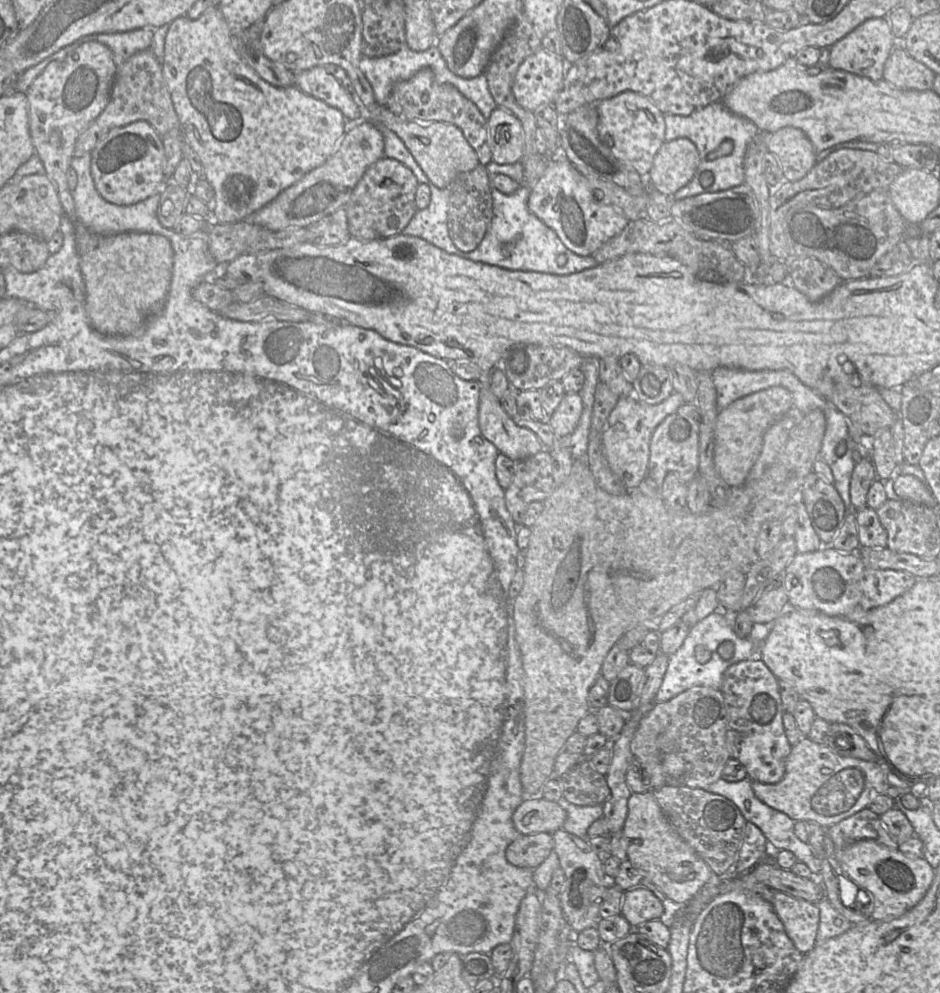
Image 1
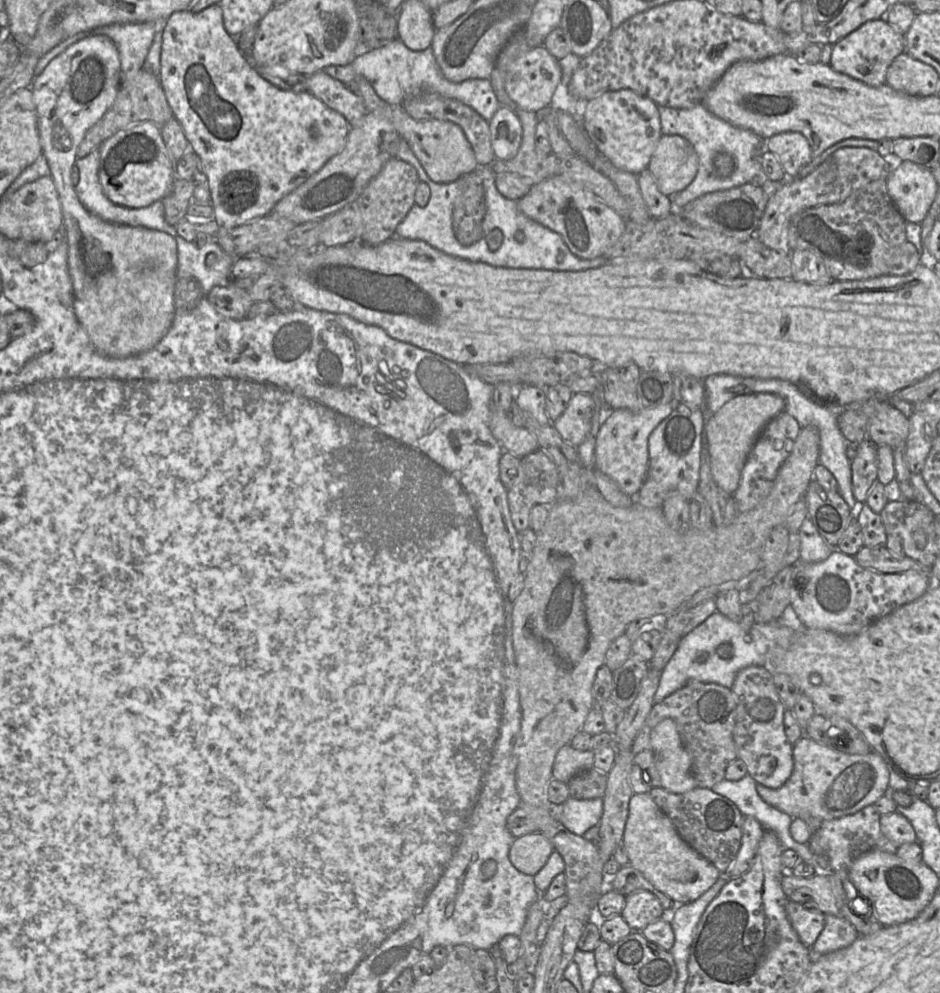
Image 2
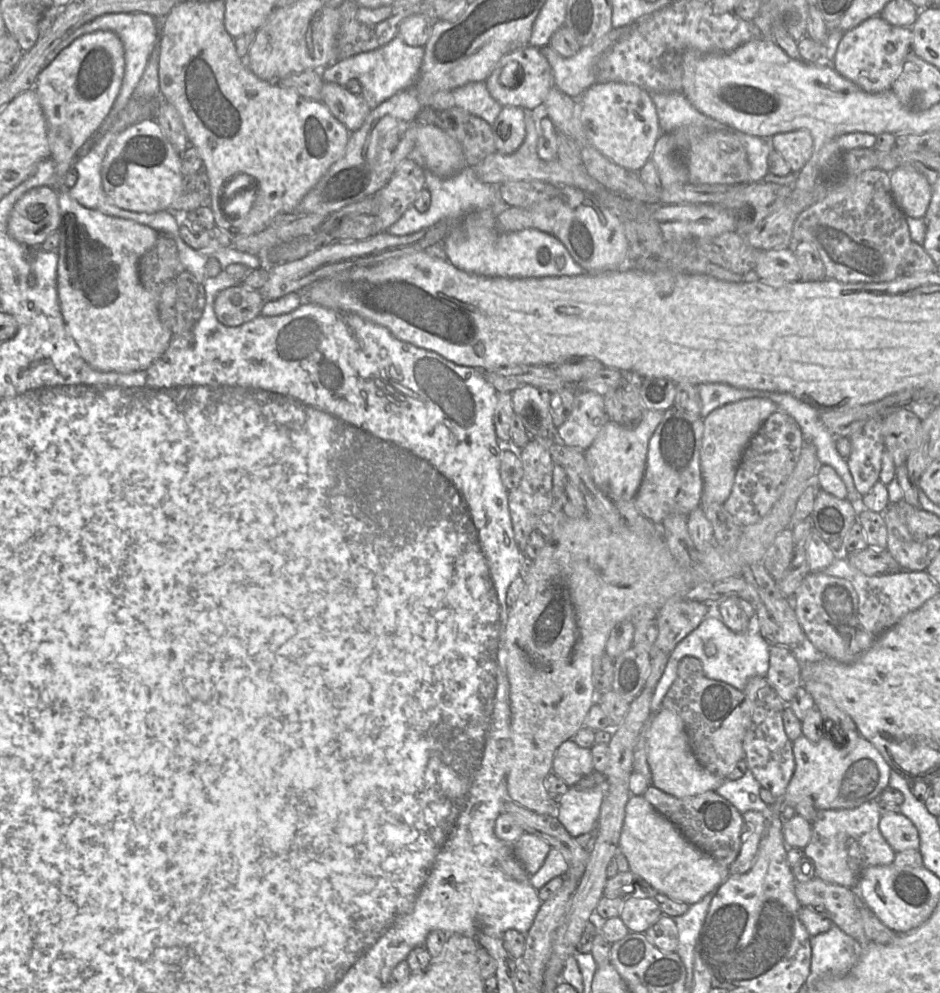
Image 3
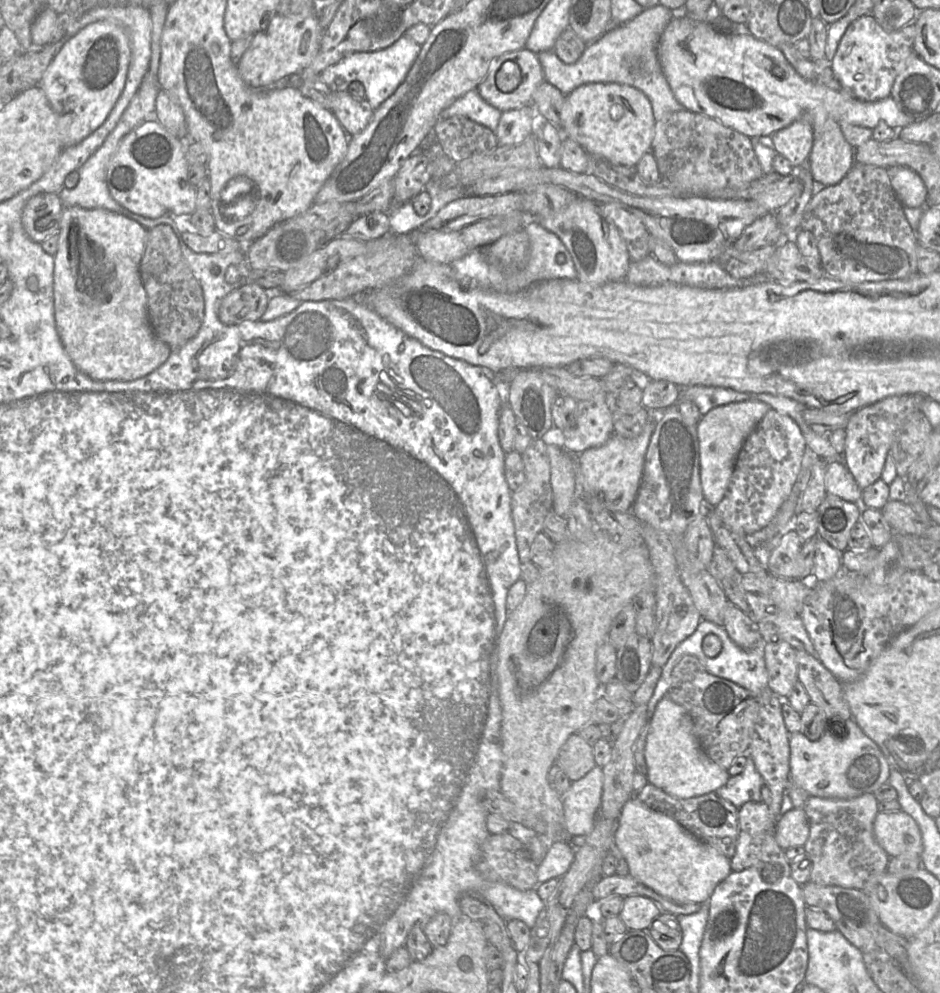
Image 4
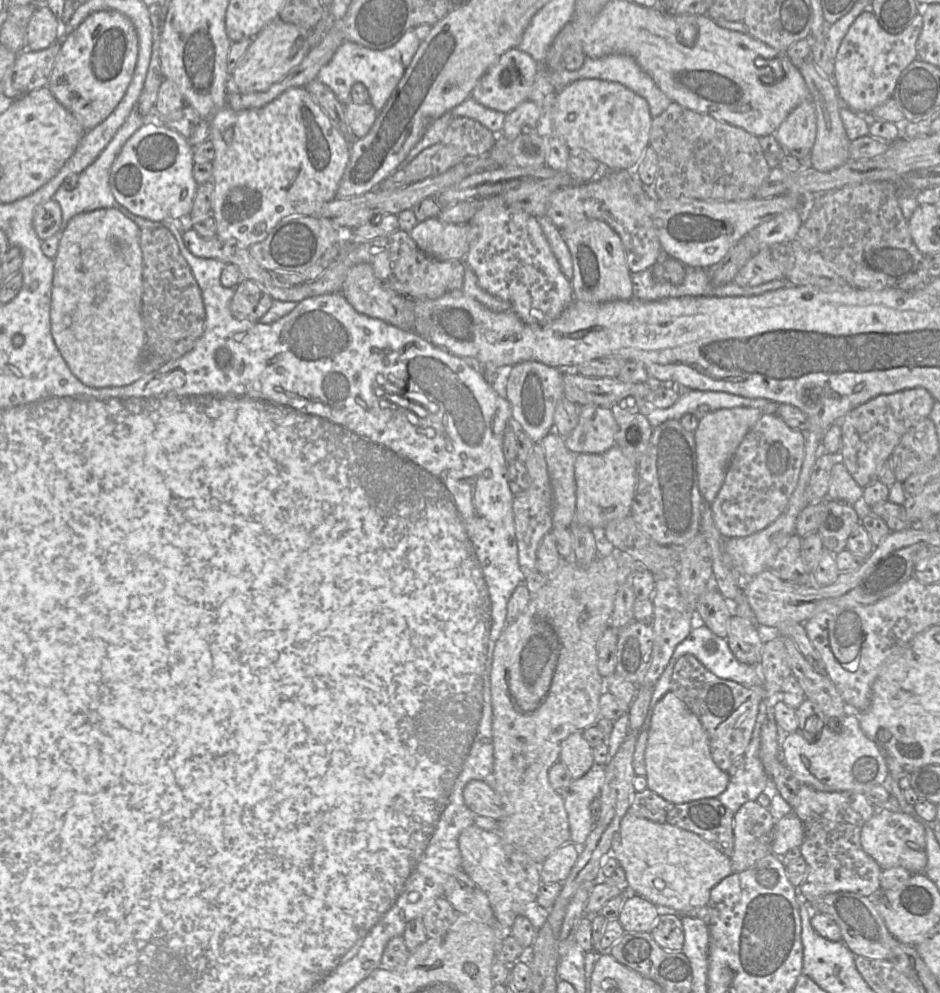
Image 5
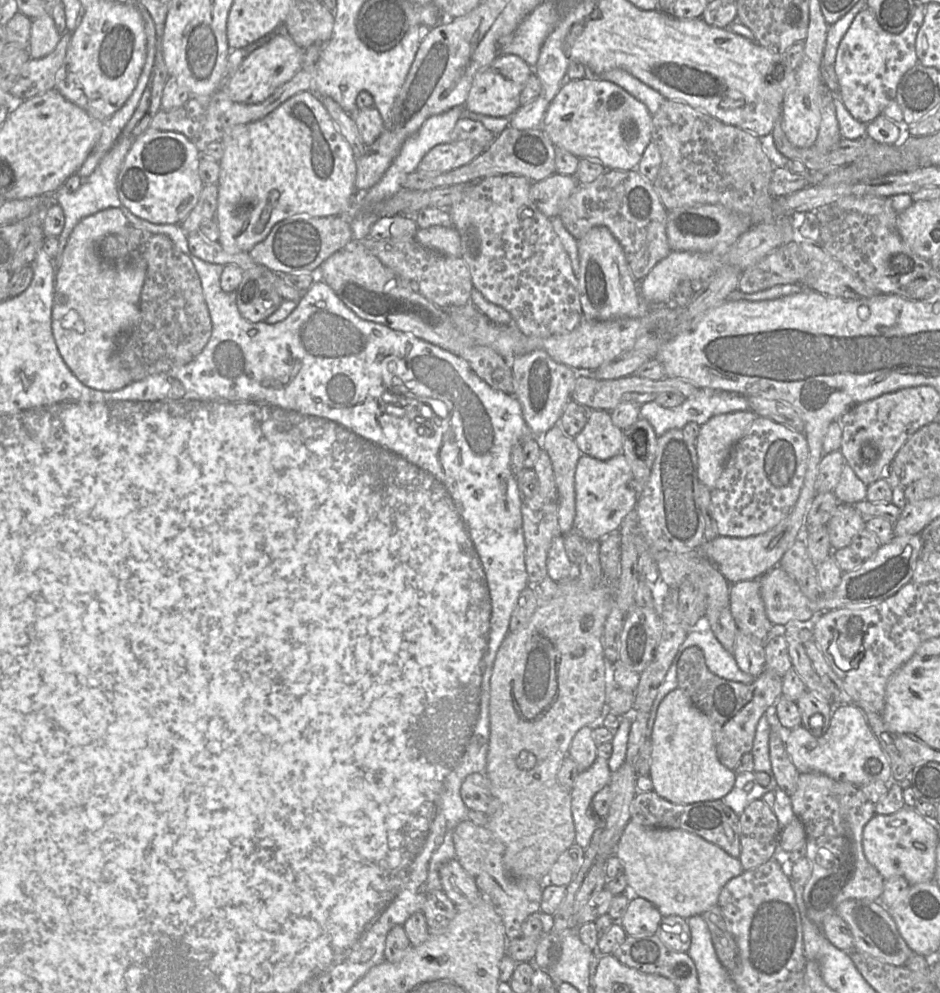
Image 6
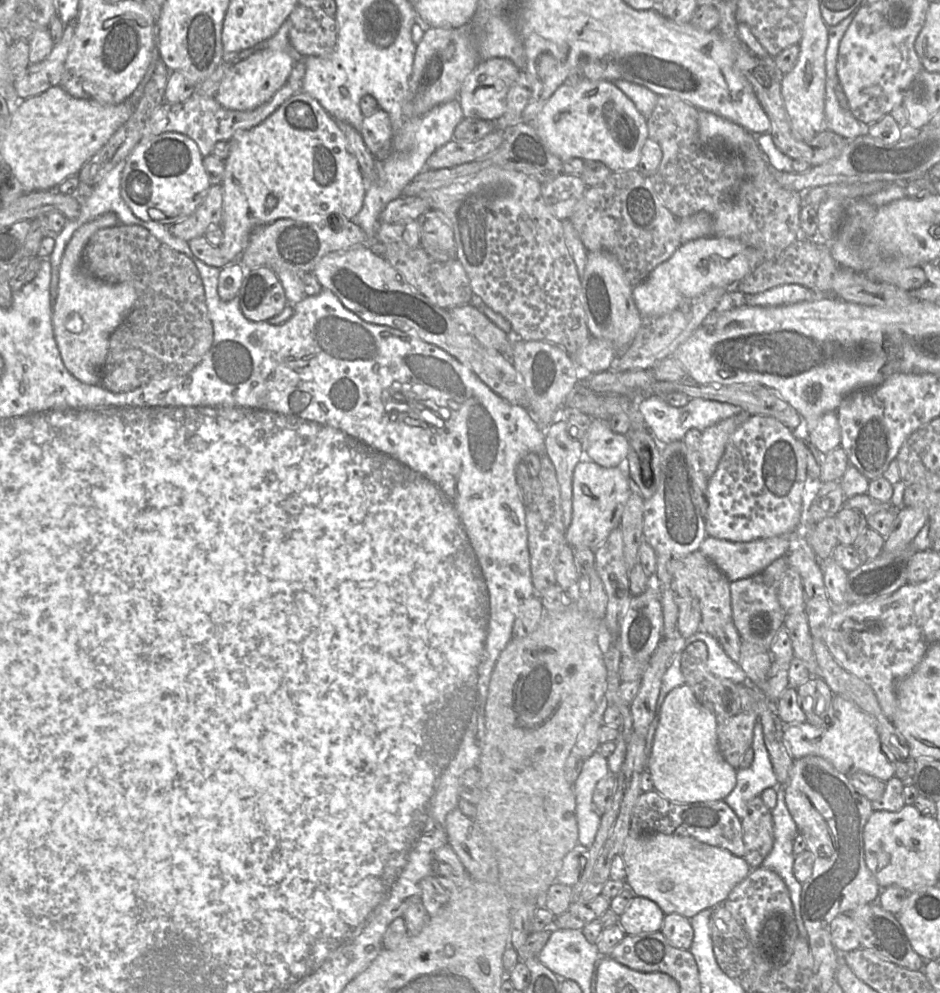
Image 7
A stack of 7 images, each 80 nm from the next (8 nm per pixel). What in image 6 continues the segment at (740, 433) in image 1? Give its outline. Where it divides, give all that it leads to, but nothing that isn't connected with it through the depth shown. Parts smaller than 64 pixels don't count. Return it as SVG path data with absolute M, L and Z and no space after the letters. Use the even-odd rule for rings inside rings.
M751 410L711 417L700 428L696 439L698 479L711 491L721 476L736 442L758 417Z

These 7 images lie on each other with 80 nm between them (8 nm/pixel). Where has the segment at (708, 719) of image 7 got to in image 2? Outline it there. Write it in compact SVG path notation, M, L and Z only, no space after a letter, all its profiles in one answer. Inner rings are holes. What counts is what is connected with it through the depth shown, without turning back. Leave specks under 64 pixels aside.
M663 719L653 728L650 744L660 775L660 787L675 794L698 787L691 772L691 758L672 719Z

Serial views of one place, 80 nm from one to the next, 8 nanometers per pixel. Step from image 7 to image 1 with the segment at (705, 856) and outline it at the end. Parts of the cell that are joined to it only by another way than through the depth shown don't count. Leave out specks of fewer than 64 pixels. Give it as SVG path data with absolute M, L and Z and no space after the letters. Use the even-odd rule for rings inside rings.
M652 792L632 793L622 829L628 860L678 904L687 904L716 875L708 864L679 836Z

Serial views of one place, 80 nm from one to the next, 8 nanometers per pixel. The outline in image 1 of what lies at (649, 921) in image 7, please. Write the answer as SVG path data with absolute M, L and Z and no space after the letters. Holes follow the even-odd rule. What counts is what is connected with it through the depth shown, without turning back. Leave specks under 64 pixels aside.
M634 887L624 893L621 905L623 915L633 929L650 920L663 917L663 902L646 887Z

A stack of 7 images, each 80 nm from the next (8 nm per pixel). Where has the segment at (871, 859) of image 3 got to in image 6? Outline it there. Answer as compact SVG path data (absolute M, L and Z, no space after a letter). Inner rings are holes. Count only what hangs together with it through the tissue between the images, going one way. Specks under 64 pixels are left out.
M817 772L800 773L797 790L790 798L793 812L805 828L805 856L812 865L811 876L803 886L803 901L811 922L821 927L823 920L828 915L835 913L837 906L848 899L880 902L885 880L876 868L868 862L862 846L863 829L876 814L875 804L863 794L859 786L846 781L834 780Z

